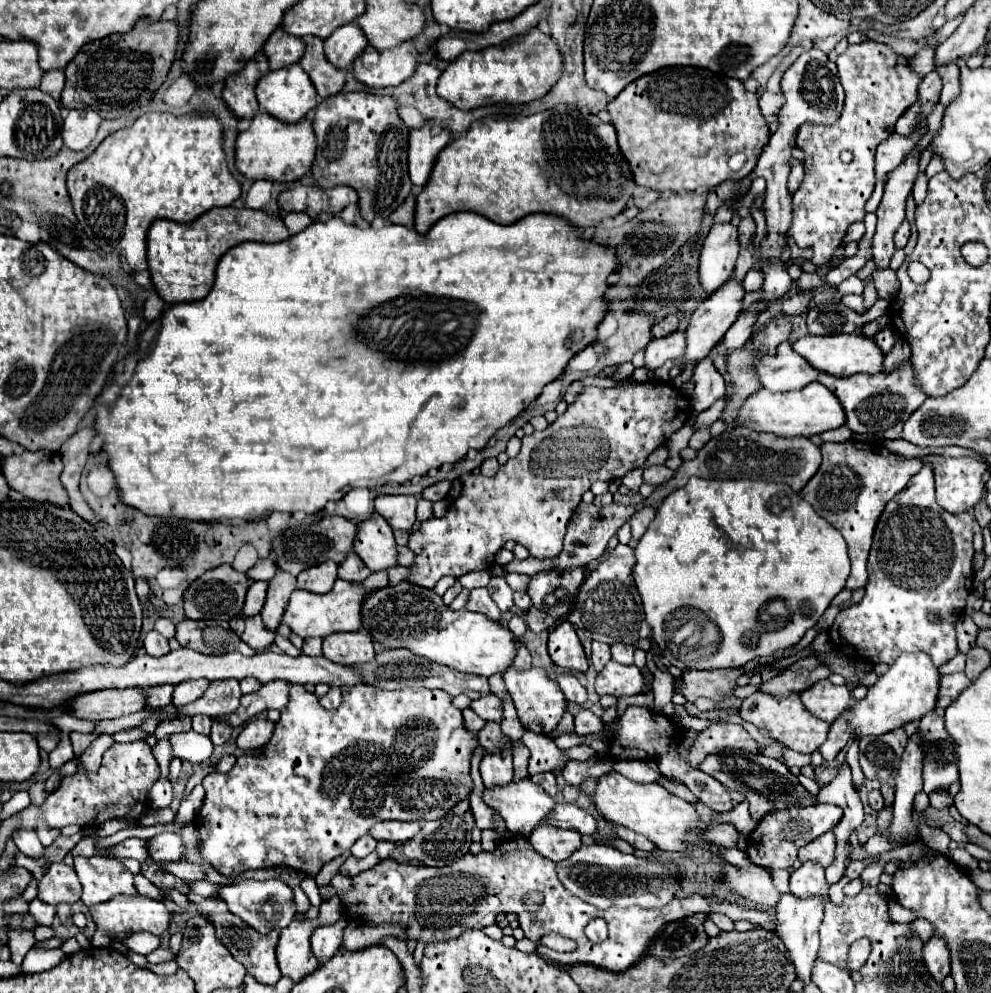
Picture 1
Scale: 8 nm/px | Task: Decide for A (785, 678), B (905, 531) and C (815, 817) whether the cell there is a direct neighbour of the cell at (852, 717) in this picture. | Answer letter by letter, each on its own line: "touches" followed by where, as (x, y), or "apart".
A: apart
B: touches (917, 651)
C: apart

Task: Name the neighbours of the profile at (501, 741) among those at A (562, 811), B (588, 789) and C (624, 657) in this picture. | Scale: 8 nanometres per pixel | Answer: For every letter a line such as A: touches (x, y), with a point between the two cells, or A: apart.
A: apart
B: apart
C: apart

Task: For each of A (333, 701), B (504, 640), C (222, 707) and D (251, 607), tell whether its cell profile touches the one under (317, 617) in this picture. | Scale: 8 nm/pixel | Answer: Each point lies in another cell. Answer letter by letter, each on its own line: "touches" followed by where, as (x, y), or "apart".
A: apart
B: touches (360, 611)
C: apart
D: apart

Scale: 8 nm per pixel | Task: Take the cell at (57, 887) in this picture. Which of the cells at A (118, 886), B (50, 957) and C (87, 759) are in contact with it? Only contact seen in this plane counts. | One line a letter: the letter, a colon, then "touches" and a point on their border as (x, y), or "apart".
A: touches (80, 883)
B: apart
C: apart

